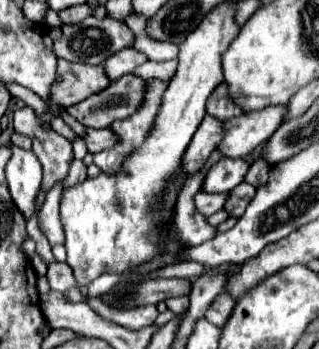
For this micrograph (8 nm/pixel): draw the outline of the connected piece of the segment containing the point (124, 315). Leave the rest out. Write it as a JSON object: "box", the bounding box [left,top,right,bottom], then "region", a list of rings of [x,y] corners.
{"box":[84,296,158,330],"region":[[[86,296],[84,300],[88,306],[94,306],[94,310],[106,318],[106,320],[112,320],[128,330],[142,330],[144,326],[150,326],[156,316],[158,316],[158,310],[154,304],[148,304],[148,306],[140,306],[140,308],[122,308],[122,310],[116,310],[116,308],[108,308],[100,298],[92,298],[92,296]]]}

